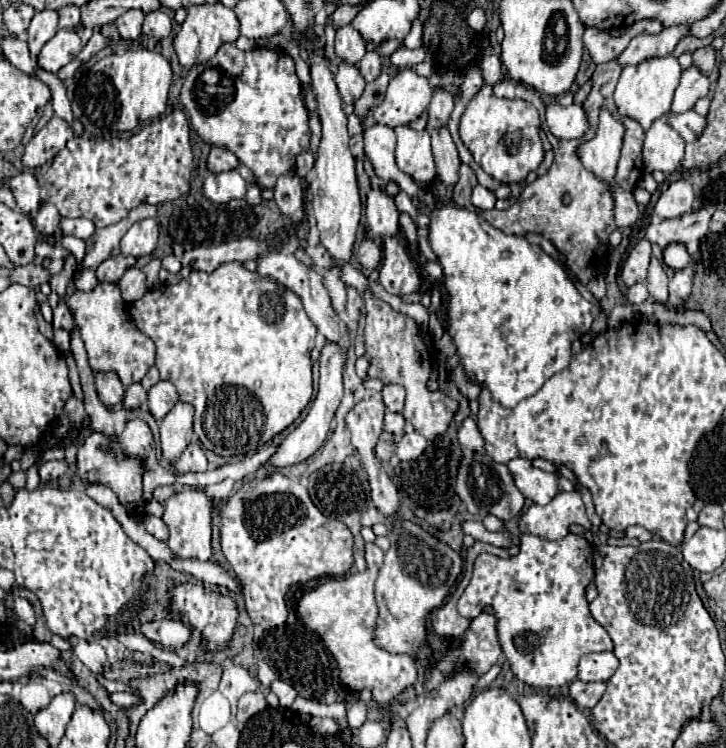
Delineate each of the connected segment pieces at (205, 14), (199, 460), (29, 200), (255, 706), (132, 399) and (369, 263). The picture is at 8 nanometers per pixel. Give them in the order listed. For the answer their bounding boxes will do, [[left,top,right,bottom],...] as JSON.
[[174,3,238,67],[174,443,206,473],[6,171,44,215],[238,691,266,723],[124,383,147,409],[360,237,382,275]]

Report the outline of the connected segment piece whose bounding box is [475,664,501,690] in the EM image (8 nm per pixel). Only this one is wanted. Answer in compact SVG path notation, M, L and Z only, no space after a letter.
M499 664L494 665L487 673L485 673L484 675L482 675L479 678L479 680L475 686L475 689L483 690L483 689L489 687L490 684L497 678L500 671L501 671L501 665L499 665Z

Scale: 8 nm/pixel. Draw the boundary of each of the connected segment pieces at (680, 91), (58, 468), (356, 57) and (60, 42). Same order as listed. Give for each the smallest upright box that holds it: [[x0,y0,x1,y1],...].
[[672,65,708,113],[38,461,70,483],[336,25,366,65],[38,29,82,73]]

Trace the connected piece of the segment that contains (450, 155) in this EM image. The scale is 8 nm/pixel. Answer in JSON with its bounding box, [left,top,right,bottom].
[430,127,460,187]

